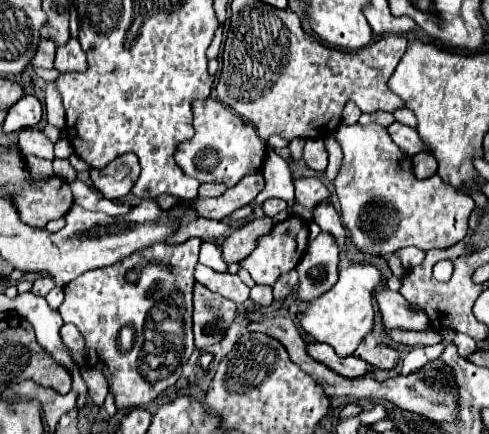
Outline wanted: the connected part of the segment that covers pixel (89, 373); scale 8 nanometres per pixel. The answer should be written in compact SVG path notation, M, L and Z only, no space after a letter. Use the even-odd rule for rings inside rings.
M82 367L80 373L82 373L84 383L88 385L88 395L90 395L90 399L94 401L94 405L102 407L102 405L104 405L104 399L106 399L106 395L108 395L108 383L106 383L102 371L90 369L90 367Z

